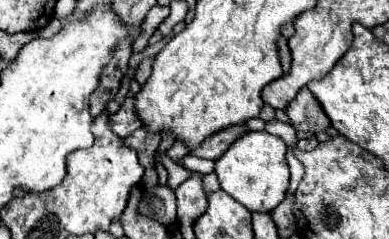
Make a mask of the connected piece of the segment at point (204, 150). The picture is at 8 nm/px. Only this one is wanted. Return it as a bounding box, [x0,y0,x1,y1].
[191,124,249,160]

